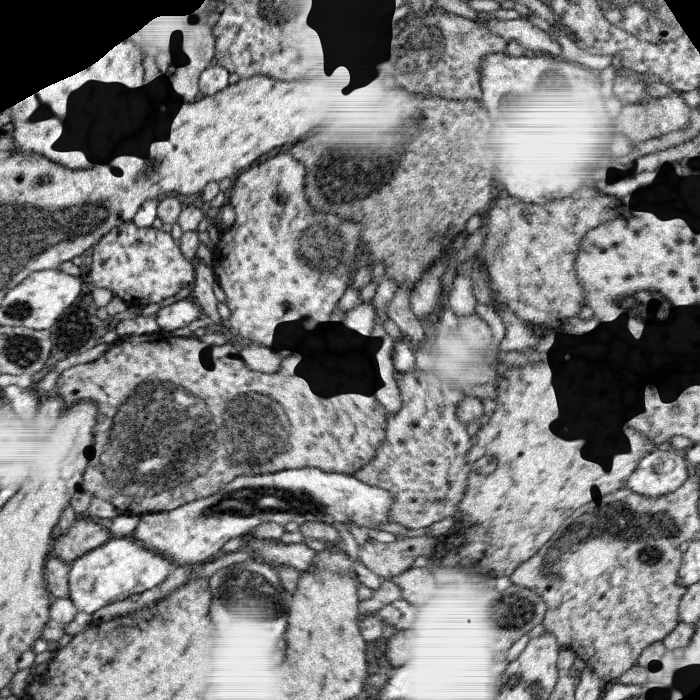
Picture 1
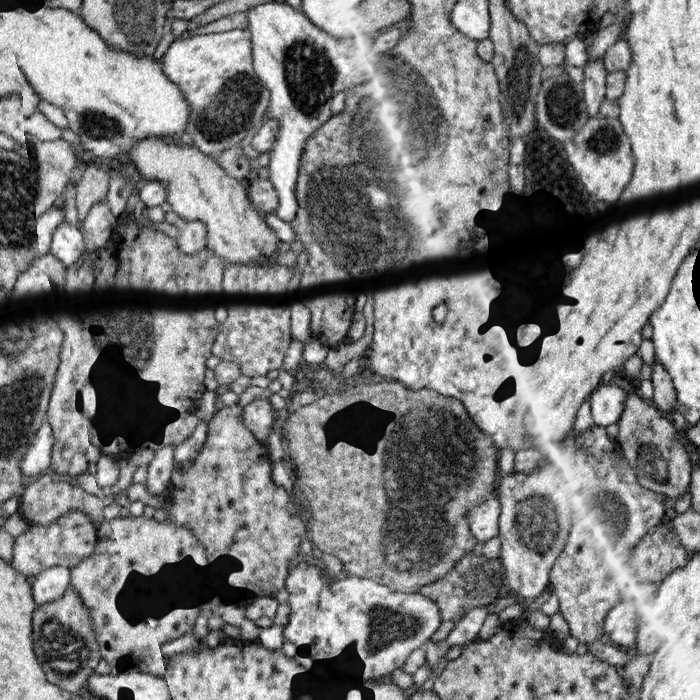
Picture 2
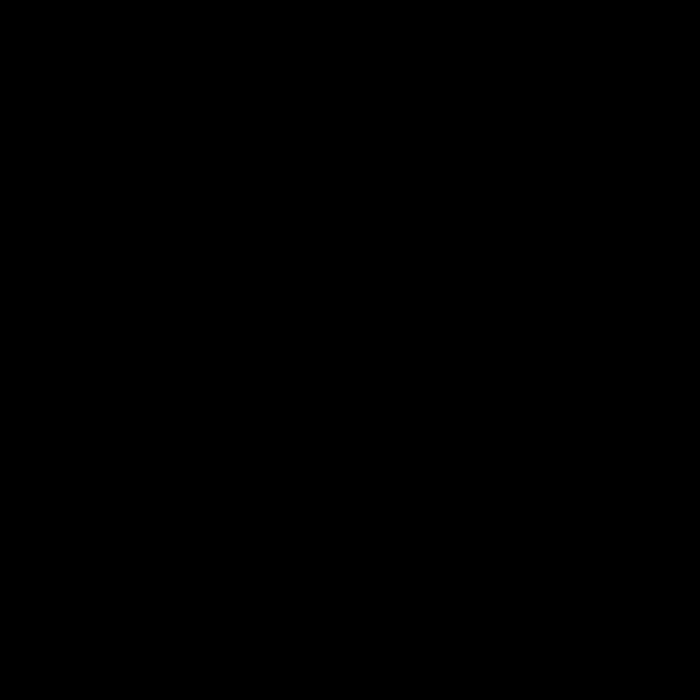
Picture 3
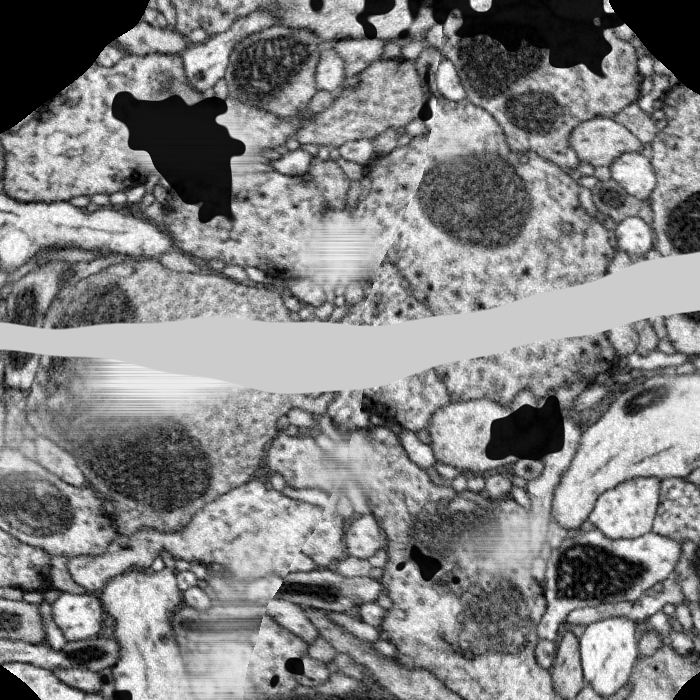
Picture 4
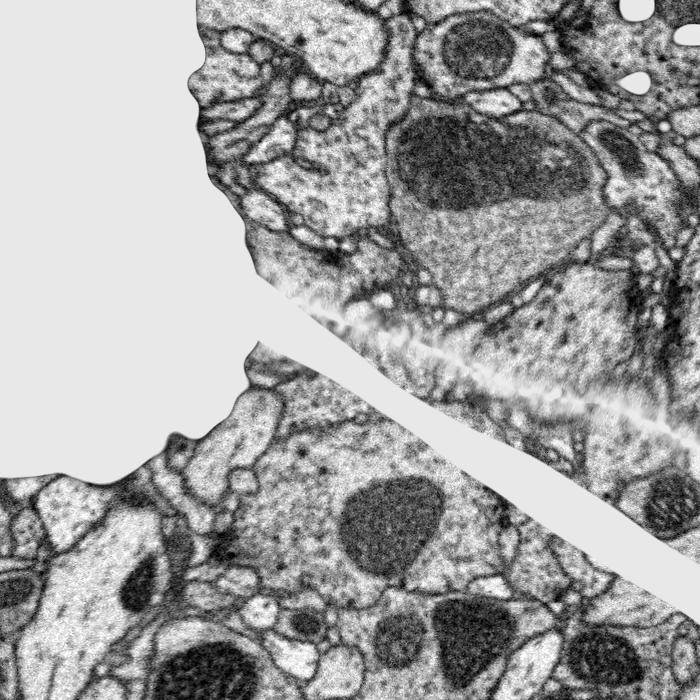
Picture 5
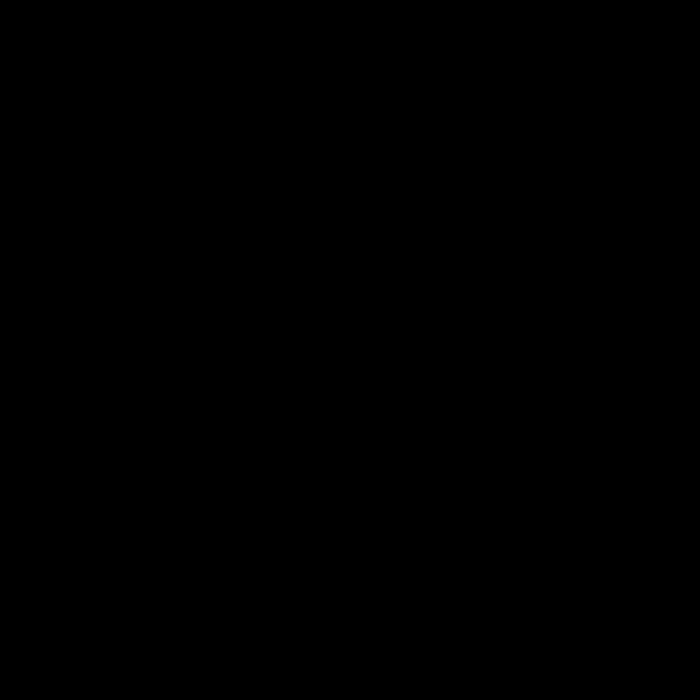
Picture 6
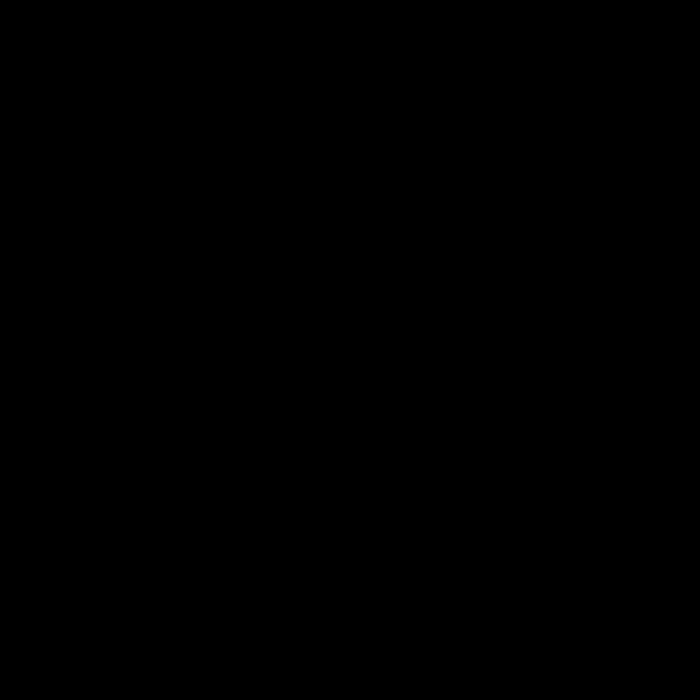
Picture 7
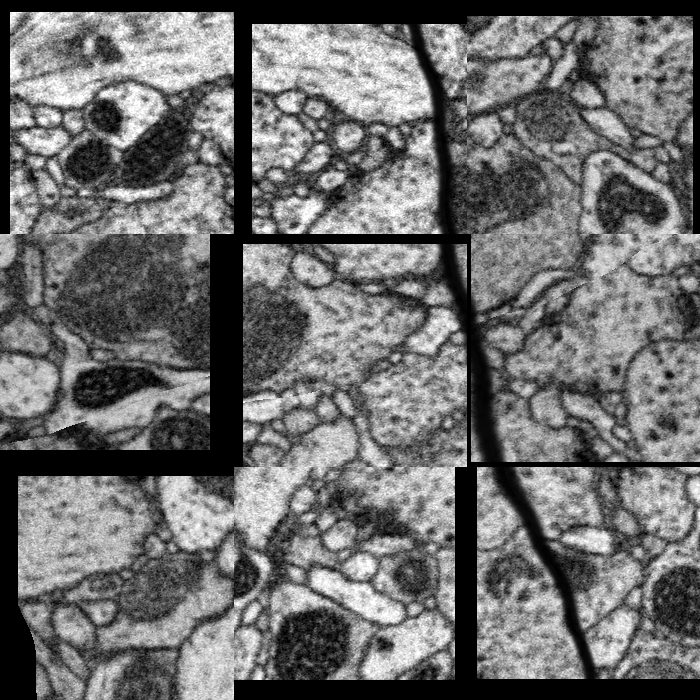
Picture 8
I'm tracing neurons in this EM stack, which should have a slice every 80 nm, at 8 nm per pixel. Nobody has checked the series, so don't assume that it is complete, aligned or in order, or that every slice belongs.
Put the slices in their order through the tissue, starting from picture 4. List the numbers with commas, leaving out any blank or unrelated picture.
4, 5, 2, 8, 1

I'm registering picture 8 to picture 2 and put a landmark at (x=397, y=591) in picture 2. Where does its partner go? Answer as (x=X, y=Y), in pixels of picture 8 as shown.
(x=583, y=192)

